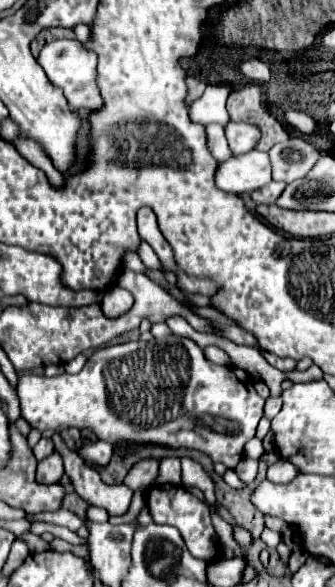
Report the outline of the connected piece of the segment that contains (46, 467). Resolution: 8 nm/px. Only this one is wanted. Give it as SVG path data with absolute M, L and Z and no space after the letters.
M54 450L50 456L46 456L44 460L38 462L38 472L36 472L38 482L44 482L44 484L60 482L62 474L64 474L64 470L62 470L62 456L58 454L58 450Z

